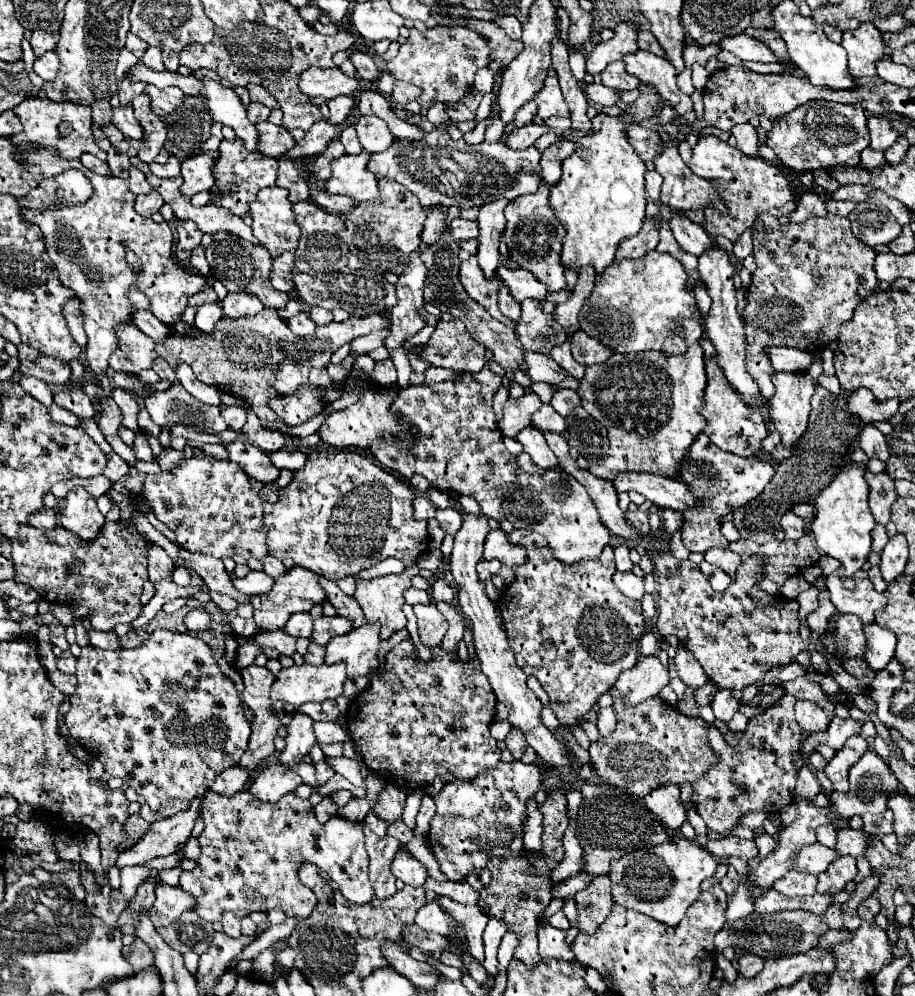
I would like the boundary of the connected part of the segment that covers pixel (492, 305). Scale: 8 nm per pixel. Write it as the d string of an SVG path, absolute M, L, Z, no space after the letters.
M468 259L468 261L460 263L460 275L458 277L460 277L460 283L466 289L470 299L480 303L494 319L500 319L506 327L514 329L514 323L508 321L506 315L500 315L500 309L498 309L498 289L502 285L500 277L494 279L494 283L486 283L476 259Z

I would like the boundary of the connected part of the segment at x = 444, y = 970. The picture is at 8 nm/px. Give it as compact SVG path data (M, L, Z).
M431 956L427 963L431 966L435 967L439 972L441 972L448 979L461 979L462 972L452 966L444 965L443 963L436 960L433 956Z

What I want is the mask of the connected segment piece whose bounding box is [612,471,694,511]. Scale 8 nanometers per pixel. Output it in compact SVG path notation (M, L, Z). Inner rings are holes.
M628 471L618 475L618 479L614 479L612 483L616 491L638 491L658 507L670 507L674 511L682 511L682 507L694 505L694 495L690 487L678 483L676 479L658 477L652 473Z

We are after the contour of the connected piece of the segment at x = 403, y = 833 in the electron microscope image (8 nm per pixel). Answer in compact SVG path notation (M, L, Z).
M398 821L398 823L390 823L390 825L388 825L388 835L396 837L402 845L406 845L406 843L412 839L412 831L410 831L402 821Z

